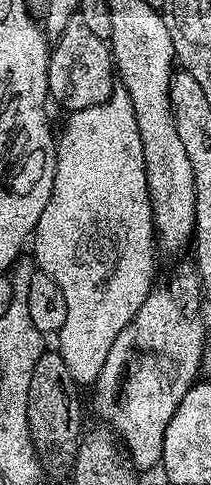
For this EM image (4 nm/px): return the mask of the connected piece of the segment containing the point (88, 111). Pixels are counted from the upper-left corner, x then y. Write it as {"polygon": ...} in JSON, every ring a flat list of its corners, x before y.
{"polygon":[[117,87,97,107,76,109,57,137,55,179,49,203,32,233,31,255,40,272,49,275,65,298,65,323,59,328,57,351,79,385,94,384,112,343,132,321,133,315,154,288,157,238,149,199,145,155,137,131,133,103,122,87]]}

